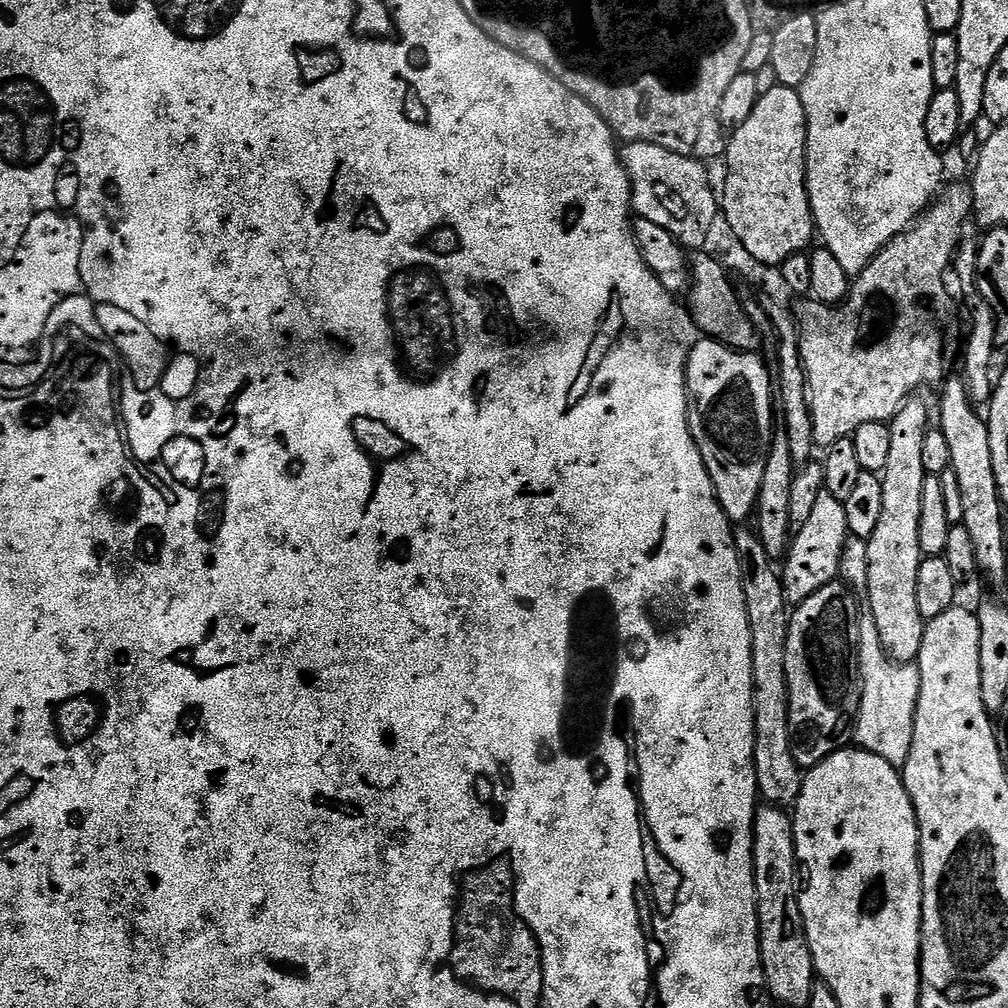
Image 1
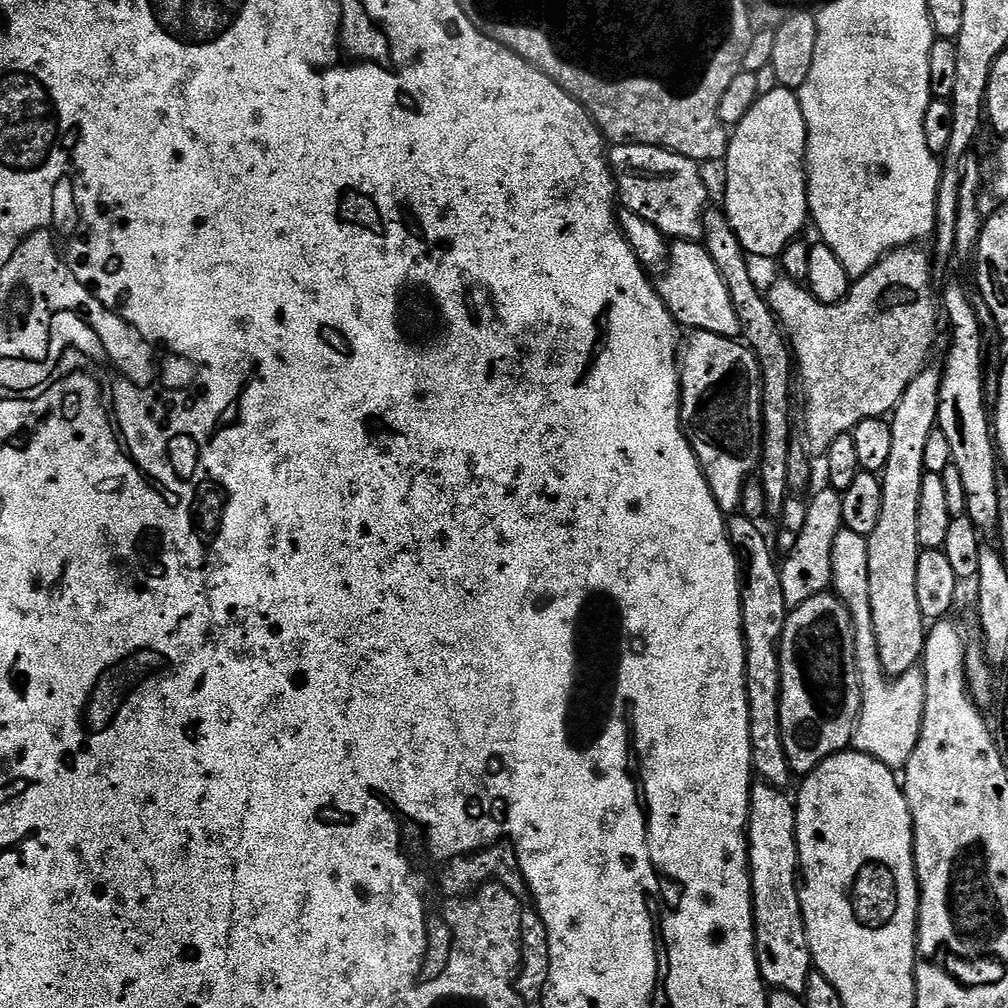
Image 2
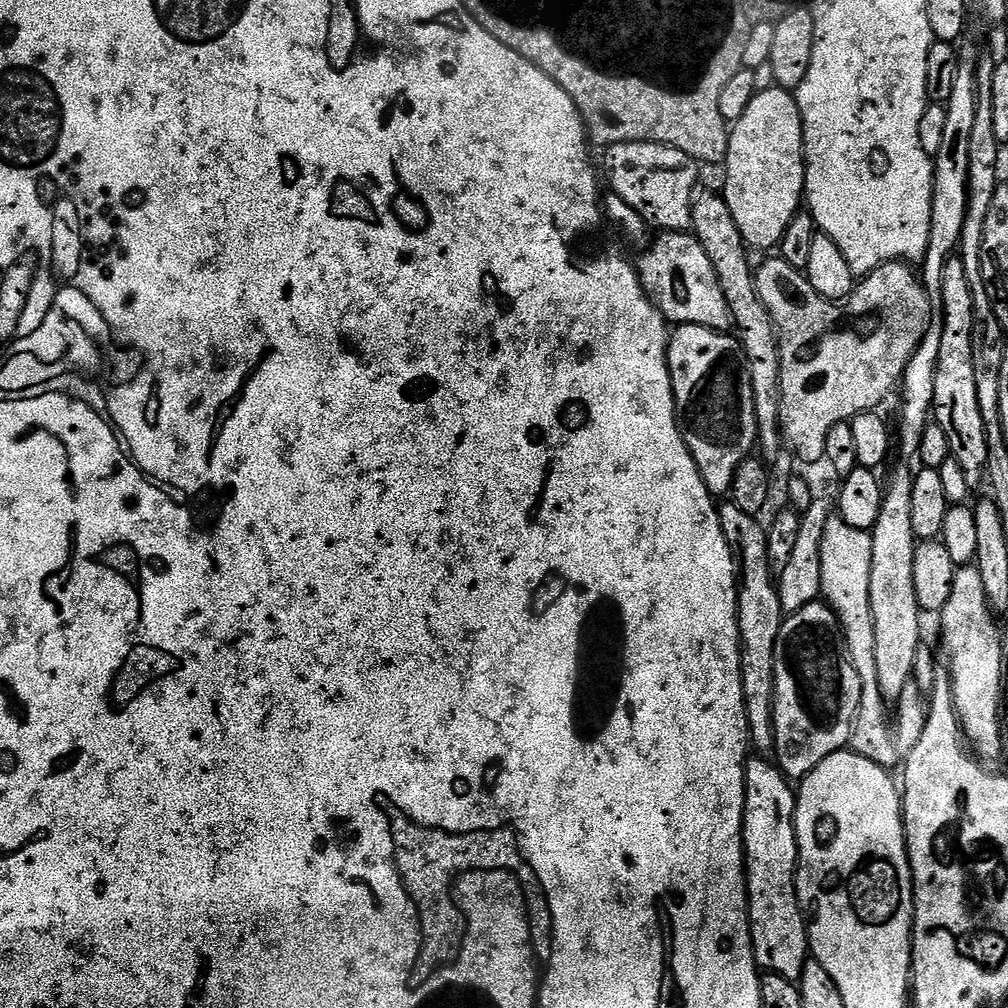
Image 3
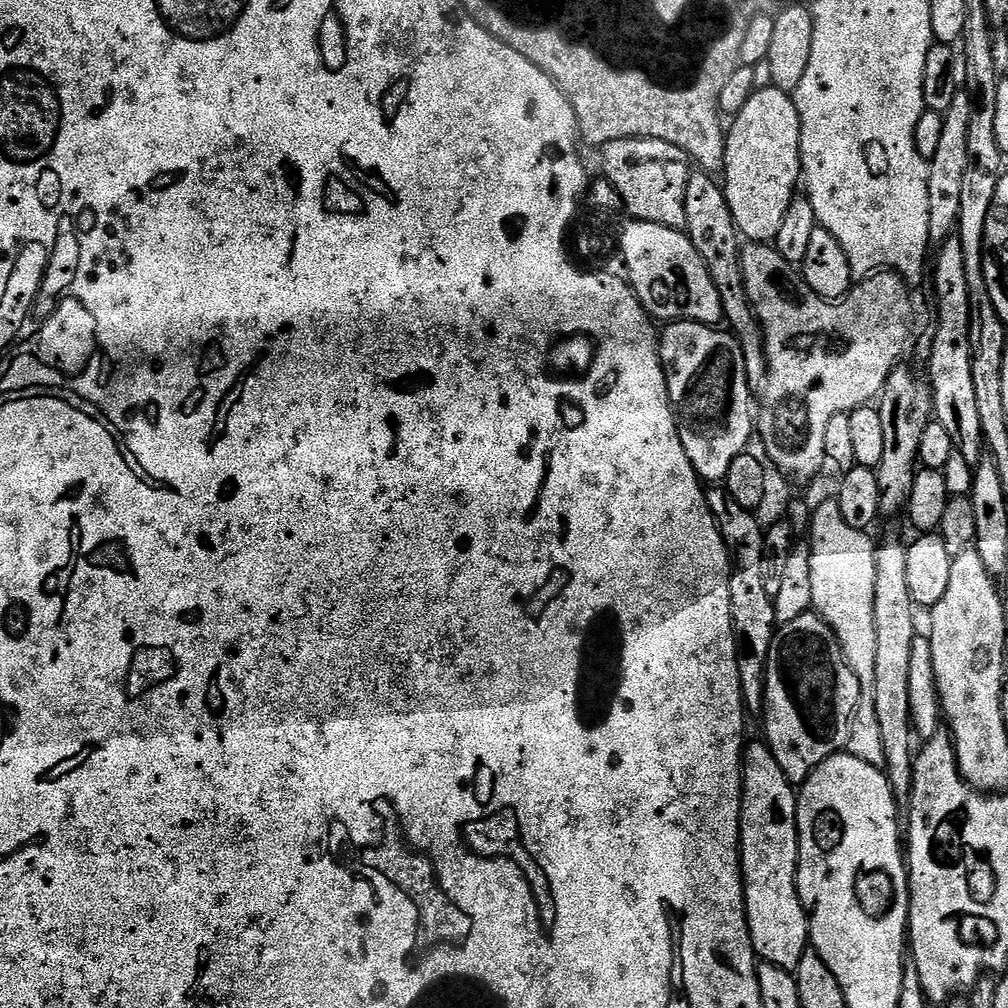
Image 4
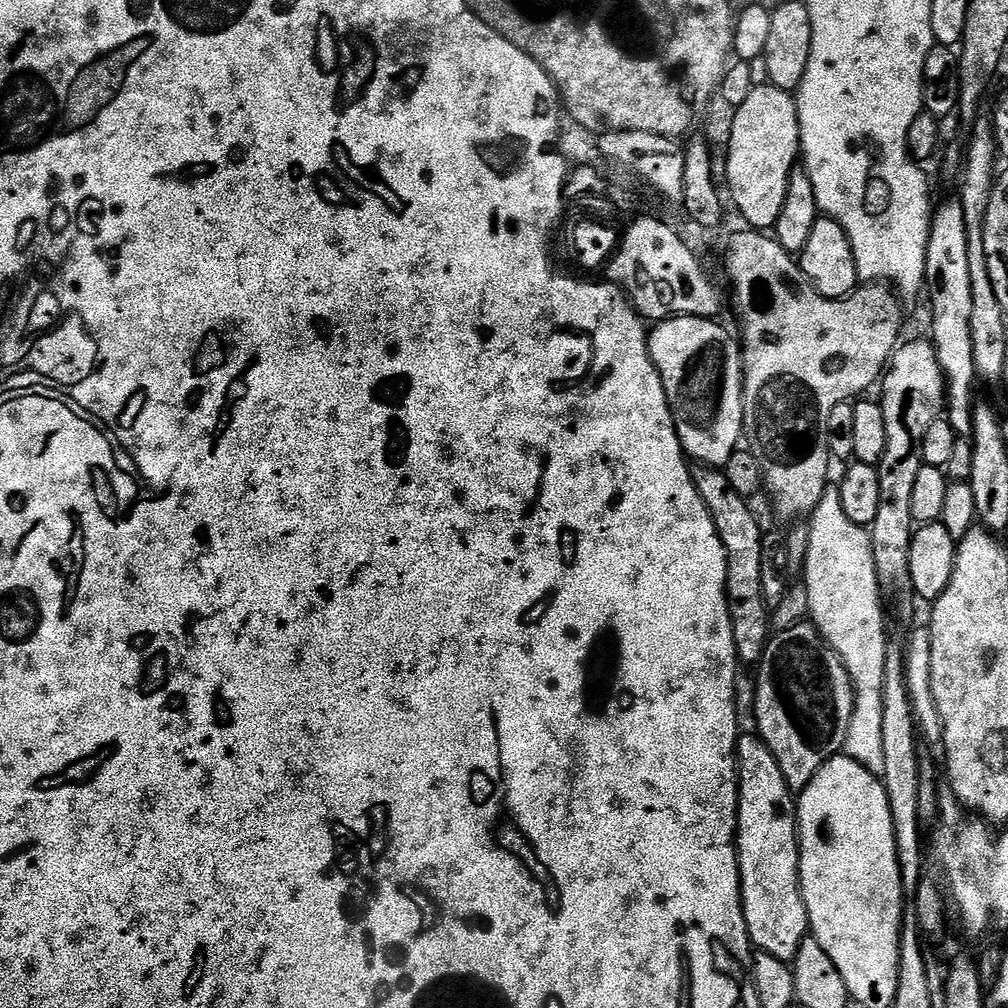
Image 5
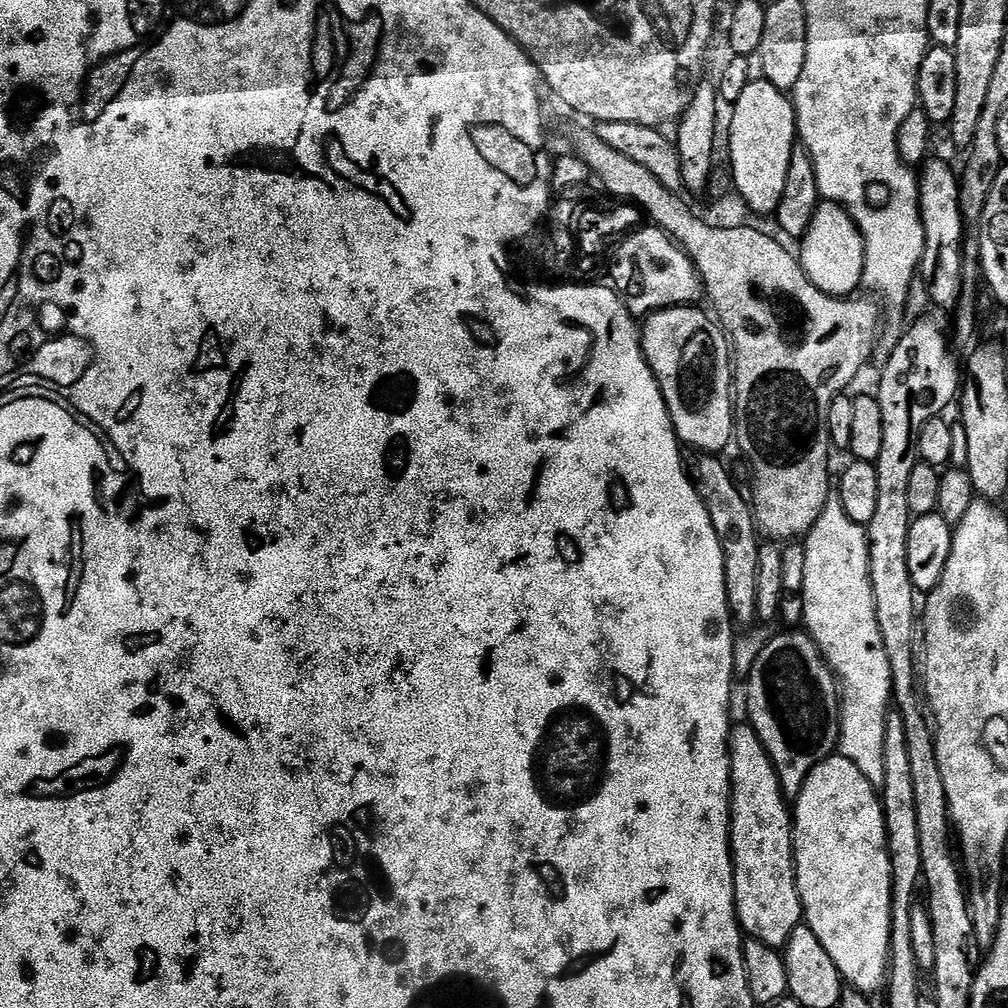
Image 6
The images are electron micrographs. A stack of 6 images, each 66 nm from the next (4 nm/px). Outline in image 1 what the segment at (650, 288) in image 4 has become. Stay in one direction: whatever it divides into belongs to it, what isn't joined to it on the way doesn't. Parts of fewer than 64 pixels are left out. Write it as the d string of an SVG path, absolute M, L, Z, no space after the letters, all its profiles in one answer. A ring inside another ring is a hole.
M696 250L690 256L690 287L687 289L687 307L690 309L690 320L701 328L701 333L722 340L737 348L739 352L756 352L762 337L756 331L754 322L744 315L741 297L736 297L736 288L728 281L729 269L714 256L708 256L703 250Z

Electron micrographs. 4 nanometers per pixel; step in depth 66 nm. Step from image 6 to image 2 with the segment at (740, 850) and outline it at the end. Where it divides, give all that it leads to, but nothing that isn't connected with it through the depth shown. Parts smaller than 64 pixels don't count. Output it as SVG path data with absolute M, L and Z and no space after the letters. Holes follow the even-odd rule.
M763 782L752 785L748 803L748 866L752 874L752 917L756 923L756 957L760 977L772 990L790 990L803 996L810 974L814 970L812 951L800 909L798 865L800 851L796 848L796 806L791 795Z

